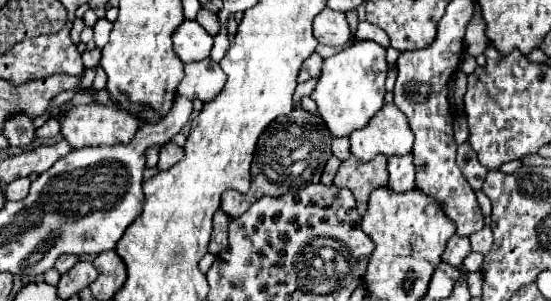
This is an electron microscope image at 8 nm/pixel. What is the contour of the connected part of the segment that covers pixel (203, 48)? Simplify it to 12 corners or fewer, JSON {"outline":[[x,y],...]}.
{"outline":[[184,21],[174,33],[182,63],[206,59],[212,37],[198,21]]}

